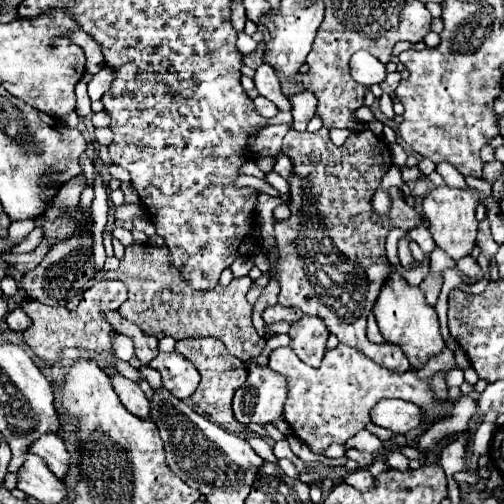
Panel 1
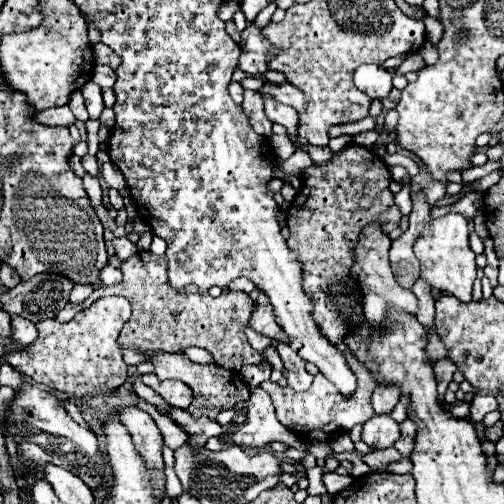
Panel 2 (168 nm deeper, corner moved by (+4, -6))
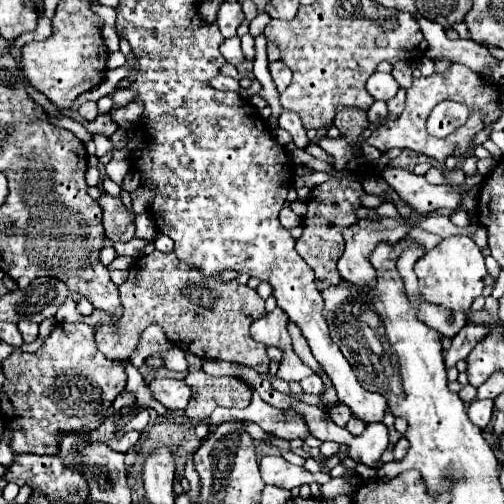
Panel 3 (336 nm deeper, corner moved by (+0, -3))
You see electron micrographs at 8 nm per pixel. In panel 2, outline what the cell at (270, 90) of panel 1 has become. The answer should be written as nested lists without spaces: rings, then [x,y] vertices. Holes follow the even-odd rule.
[[[270,96],[264,98],[264,106],[266,106],[266,116],[276,122],[282,124],[286,128],[288,134],[294,134],[298,130],[298,112],[292,106],[280,104],[276,100],[272,100]]]

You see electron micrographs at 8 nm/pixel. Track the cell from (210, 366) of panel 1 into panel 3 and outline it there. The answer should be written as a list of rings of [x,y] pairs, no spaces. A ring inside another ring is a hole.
[[[188,353],[188,369],[184,381],[192,389],[192,399],[186,417],[192,421],[206,421],[216,407],[248,407],[252,389],[240,377],[214,377],[204,373],[204,359]]]

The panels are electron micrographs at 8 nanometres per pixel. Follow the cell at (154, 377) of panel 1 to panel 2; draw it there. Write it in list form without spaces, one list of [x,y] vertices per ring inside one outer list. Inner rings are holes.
[[[170,408],[170,412],[172,412],[172,420],[186,428],[186,434],[188,434],[186,442],[190,442],[196,450],[200,448],[200,444],[206,444],[208,438],[217,437],[222,439],[225,437],[216,420],[192,418],[186,410],[178,410],[178,408]]]

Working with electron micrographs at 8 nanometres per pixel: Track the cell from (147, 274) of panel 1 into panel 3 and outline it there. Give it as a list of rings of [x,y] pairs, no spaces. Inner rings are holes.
[[[154,251],[150,255],[138,257],[130,269],[128,279],[120,285],[120,299],[122,299],[122,317],[116,319],[116,323],[110,322],[111,316],[106,312],[94,309],[90,316],[81,316],[76,310],[76,304],[72,299],[66,301],[60,306],[55,315],[58,323],[77,323],[85,322],[96,331],[96,343],[100,347],[100,351],[108,357],[108,359],[118,359],[118,361],[128,361],[130,355],[136,351],[138,343],[140,343],[140,335],[148,325],[160,325],[168,337],[170,343],[180,345],[184,351],[190,351],[192,355],[204,357],[204,359],[222,359],[222,361],[236,361],[236,363],[244,363],[252,369],[256,369],[258,373],[268,373],[268,365],[270,359],[266,355],[266,347],[252,341],[248,327],[252,321],[260,319],[266,311],[264,311],[264,299],[258,297],[258,293],[254,289],[250,289],[248,285],[240,285],[236,281],[230,283],[222,283],[220,279],[204,279],[196,269],[192,269],[190,265],[182,263],[176,259],[174,253],[162,253],[162,251]]]

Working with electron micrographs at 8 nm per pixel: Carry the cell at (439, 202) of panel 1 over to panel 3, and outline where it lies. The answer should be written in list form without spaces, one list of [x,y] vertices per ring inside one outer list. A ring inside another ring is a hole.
[[[450,235],[442,239],[434,249],[430,249],[416,261],[414,271],[420,281],[420,293],[426,301],[456,311],[468,311],[474,299],[482,295],[482,279],[488,273],[484,267],[484,255],[480,253],[478,245],[466,235]]]

